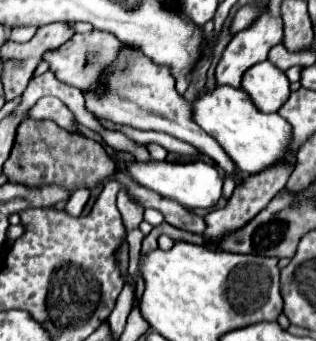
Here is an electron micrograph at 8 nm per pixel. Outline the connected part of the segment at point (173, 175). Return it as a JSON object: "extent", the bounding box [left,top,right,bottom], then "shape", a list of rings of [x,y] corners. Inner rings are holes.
{"extent":[128,162,222,208],"shape":[[[132,162],[128,164],[130,176],[144,188],[158,192],[164,198],[176,200],[186,208],[212,208],[222,196],[222,178],[212,164],[206,162],[188,162],[188,164],[172,164],[172,162]]]}

